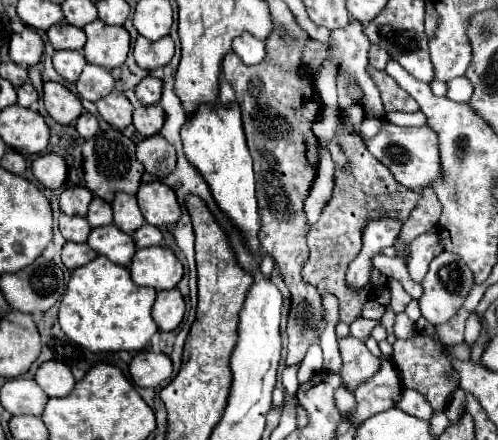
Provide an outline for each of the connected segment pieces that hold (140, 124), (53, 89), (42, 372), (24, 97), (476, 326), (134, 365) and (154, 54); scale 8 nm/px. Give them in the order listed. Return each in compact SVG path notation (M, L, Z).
M160 104L140 106L134 110L134 128L144 138L158 134L162 130L162 124L164 124L164 110Z
M58 82L44 84L44 106L58 124L72 124L82 112L80 98Z
M44 362L34 376L36 384L46 392L46 396L68 396L76 384L70 368L64 362Z
M22 84L18 88L18 104L20 106L30 106L36 100L38 100L38 94L36 94L36 90L34 90L32 84Z
M473 312L466 321L464 340L467 344L473 344L480 335L481 324L477 315Z
M142 350L130 362L130 376L136 386L158 386L170 374L172 360L162 352Z
M138 36L136 44L134 44L134 60L140 68L144 70L154 70L160 66L166 66L172 56L174 56L174 42L170 36L160 38L156 42L146 40L144 36Z

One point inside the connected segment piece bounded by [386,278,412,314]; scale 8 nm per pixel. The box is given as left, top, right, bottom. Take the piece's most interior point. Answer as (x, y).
(400, 299)

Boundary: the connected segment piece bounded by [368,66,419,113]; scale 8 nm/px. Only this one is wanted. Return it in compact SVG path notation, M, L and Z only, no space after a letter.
M368 66L368 74L372 76L374 84L380 90L380 98L384 112L416 112L419 110L419 105L406 90L402 90L396 80L392 80L390 76L386 76L386 72L380 72L372 66Z

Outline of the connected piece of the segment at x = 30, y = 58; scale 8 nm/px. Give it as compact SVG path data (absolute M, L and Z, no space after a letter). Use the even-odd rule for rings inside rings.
M24 28L10 38L10 60L20 66L38 64L44 54L44 40L34 28Z

